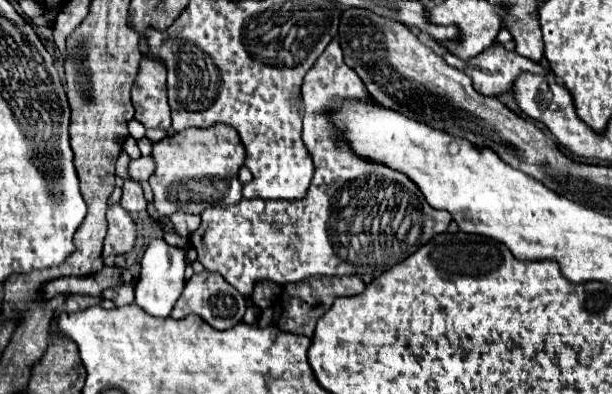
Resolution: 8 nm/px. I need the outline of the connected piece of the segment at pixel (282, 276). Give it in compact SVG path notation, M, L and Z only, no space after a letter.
M331 41L323 55L307 71L301 93L305 105L303 141L307 151L311 151L311 159L315 163L315 179L311 179L311 191L307 191L307 199L299 199L299 203L267 203L267 199L243 199L231 207L209 207L201 213L201 227L189 237L205 269L223 275L223 279L245 297L251 295L259 279L271 279L283 285L307 279L311 275L379 277L393 265L411 257L431 237L443 233L451 223L451 215L447 215L447 211L435 211L409 177L385 165L357 157L345 143L341 143L333 135L333 127L329 121L329 105L333 99L371 99L359 75L343 63L343 53L337 41Z

